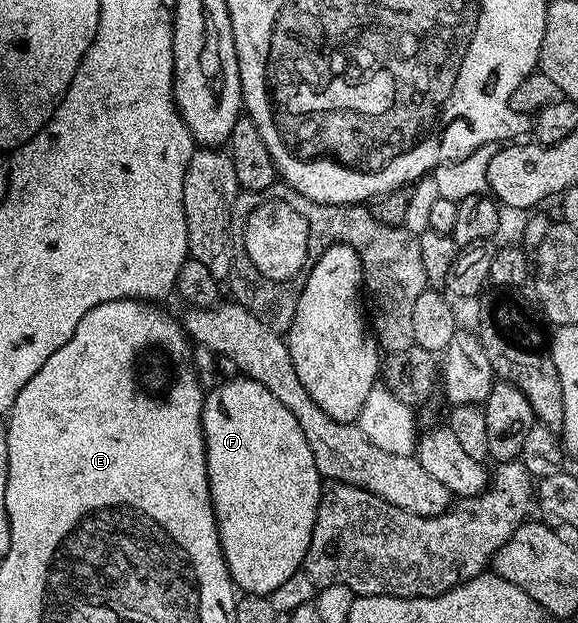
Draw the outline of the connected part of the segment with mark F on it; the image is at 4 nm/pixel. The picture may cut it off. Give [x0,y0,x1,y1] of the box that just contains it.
[202,375,324,594]

